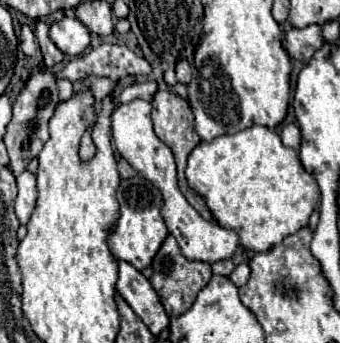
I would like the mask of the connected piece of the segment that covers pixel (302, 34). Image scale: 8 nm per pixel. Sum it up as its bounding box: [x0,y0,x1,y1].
[286,25,324,63]

